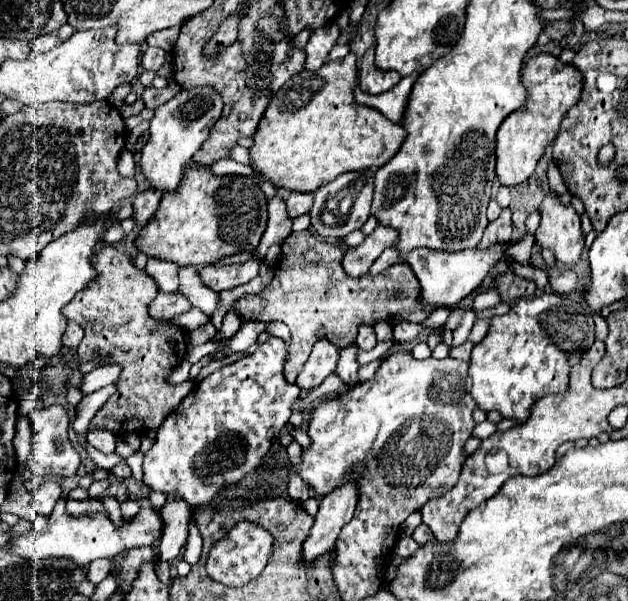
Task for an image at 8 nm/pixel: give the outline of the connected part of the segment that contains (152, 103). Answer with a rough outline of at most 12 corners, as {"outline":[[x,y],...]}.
{"outline":[[176,81],[164,89],[146,87],[142,101],[148,109],[156,109],[180,91]]}

